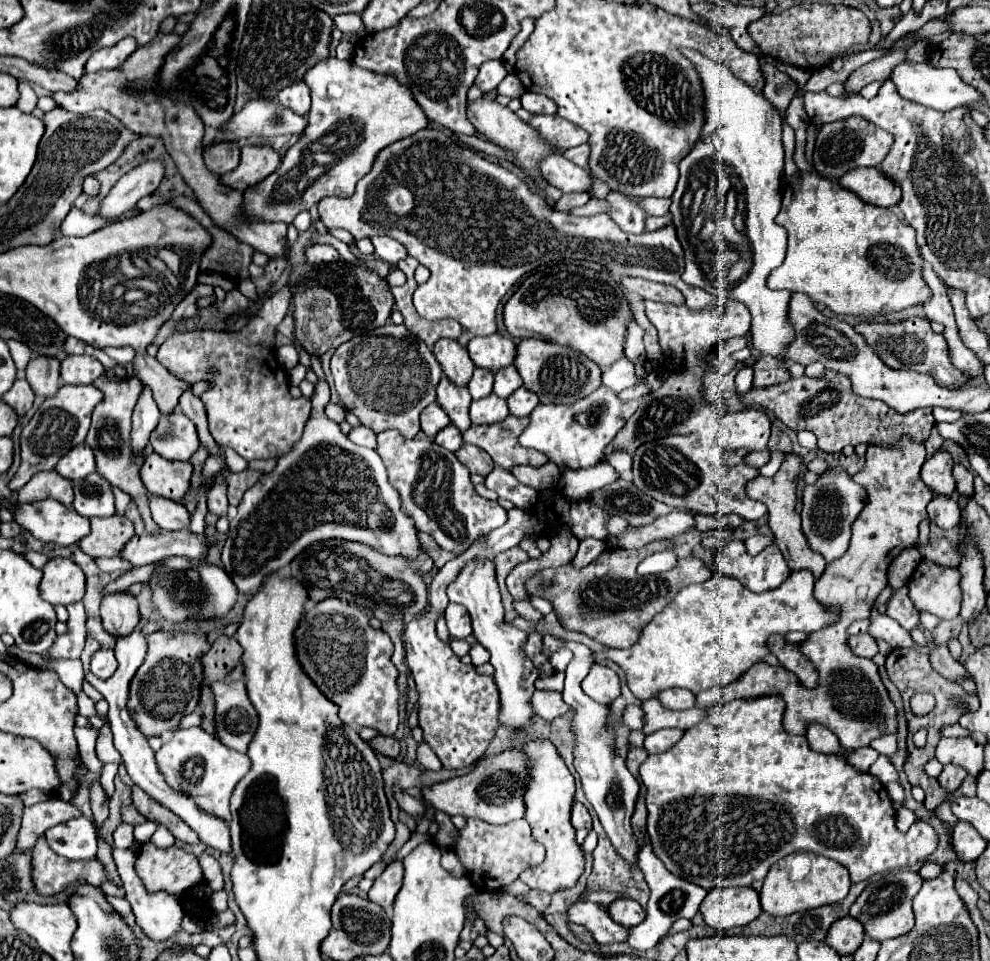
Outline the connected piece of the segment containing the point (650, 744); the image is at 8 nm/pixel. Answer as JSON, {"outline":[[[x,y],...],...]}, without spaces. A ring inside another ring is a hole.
{"outline":[[[653,732],[653,734],[649,734],[645,738],[645,750],[649,754],[665,752],[665,750],[669,750],[679,740],[679,737],[680,735],[677,732]]]}

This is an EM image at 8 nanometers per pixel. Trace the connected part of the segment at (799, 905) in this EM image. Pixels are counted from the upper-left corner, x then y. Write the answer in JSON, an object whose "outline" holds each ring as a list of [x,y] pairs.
{"outline":[[[810,852],[793,853],[771,866],[761,888],[763,912],[771,916],[789,916],[793,912],[819,908],[825,904],[841,902],[849,892],[851,880],[845,866],[839,862]]]}

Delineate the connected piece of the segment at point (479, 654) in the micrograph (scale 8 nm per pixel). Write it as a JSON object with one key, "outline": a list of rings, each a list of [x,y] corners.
{"outline":[[[477,642],[473,648],[471,648],[471,652],[469,652],[469,656],[471,656],[471,660],[473,660],[473,666],[479,666],[479,664],[485,664],[485,662],[489,662],[489,652]]]}

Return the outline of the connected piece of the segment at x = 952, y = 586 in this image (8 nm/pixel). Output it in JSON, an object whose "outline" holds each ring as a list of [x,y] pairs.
{"outline":[[[921,560],[907,582],[909,598],[917,610],[931,612],[939,619],[953,620],[961,610],[960,582],[961,574],[956,567]]]}

